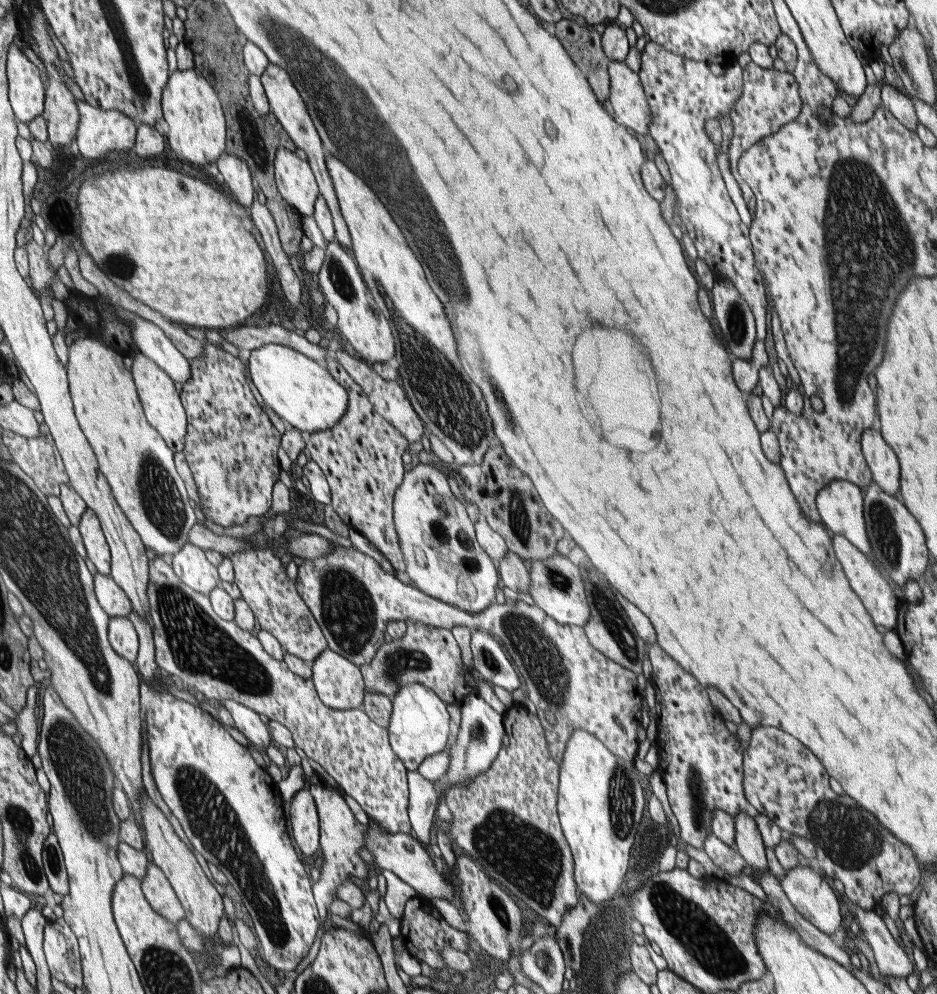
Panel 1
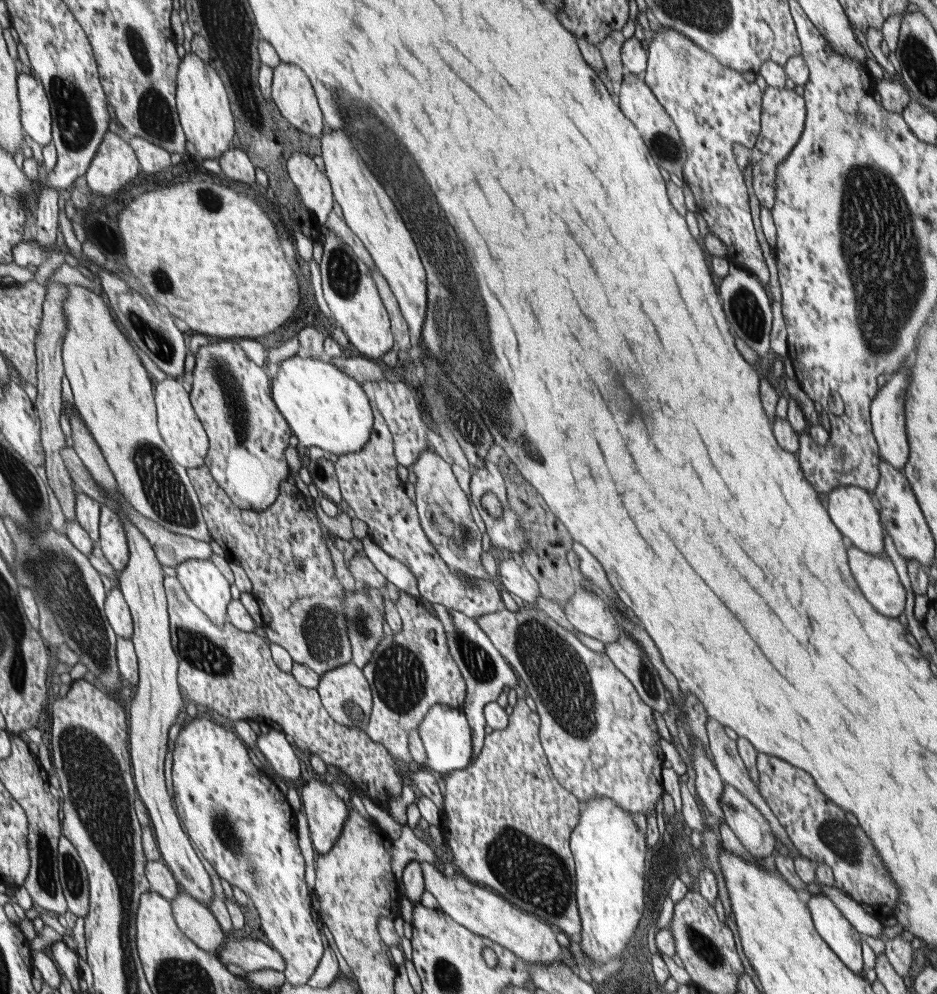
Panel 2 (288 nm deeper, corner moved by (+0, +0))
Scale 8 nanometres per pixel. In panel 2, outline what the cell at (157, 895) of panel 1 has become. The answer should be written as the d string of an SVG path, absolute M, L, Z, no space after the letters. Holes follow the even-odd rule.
M181 890L173 900L169 900L169 904L173 908L173 918L179 930L201 950L217 954L227 934L221 930L213 912Z

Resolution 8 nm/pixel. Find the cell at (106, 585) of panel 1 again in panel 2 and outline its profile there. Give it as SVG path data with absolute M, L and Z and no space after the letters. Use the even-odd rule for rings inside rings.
M115 582L107 594L105 600L105 620L109 620L109 624L113 626L113 632L117 632L117 636L123 638L131 638L133 634L133 618L129 612L129 606L121 594L119 588L115 588Z

